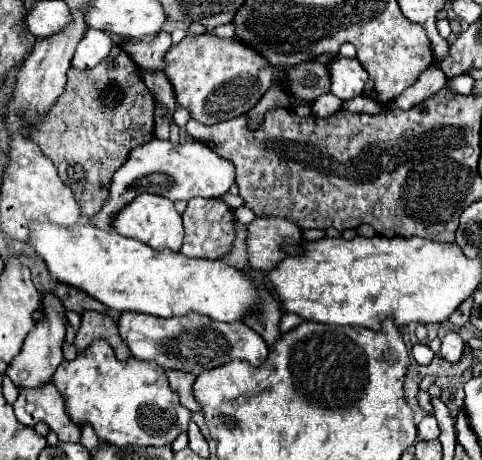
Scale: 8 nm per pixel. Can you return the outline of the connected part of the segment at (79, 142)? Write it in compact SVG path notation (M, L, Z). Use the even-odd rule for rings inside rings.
M115 46L95 68L69 70L65 92L49 116L37 124L31 138L53 160L59 178L73 190L83 218L91 218L103 208L113 172L125 164L129 152L153 140L153 112L155 98L123 48Z

